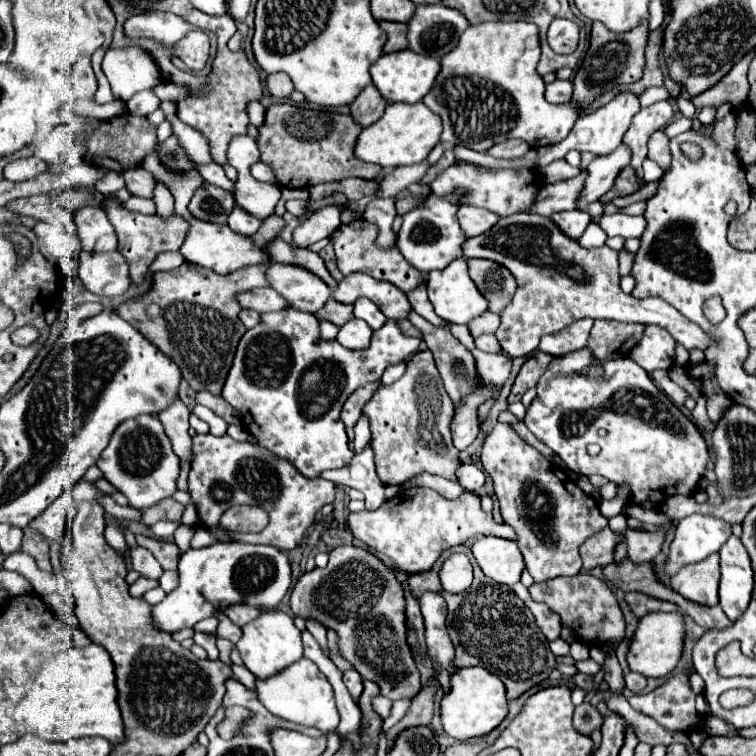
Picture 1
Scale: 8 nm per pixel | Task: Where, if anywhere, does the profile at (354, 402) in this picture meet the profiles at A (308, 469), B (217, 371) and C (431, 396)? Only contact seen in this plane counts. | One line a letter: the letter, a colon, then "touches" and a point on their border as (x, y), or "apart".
A: touches (349, 396)
B: apart
C: touches (369, 399)

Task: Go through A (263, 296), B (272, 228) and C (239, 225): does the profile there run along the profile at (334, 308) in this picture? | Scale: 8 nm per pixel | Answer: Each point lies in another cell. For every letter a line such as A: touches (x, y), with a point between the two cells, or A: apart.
A: apart
B: apart
C: apart

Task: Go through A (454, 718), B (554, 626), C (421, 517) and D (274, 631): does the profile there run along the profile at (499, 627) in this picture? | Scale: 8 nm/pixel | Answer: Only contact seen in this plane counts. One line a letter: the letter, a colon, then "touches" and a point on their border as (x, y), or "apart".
A: touches (491, 673)
B: touches (535, 621)
C: touches (428, 569)
D: apart

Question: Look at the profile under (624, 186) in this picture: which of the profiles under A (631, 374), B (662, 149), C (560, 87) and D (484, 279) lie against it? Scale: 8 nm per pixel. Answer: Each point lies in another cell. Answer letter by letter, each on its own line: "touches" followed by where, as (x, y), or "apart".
A: apart
B: apart
C: apart
D: apart

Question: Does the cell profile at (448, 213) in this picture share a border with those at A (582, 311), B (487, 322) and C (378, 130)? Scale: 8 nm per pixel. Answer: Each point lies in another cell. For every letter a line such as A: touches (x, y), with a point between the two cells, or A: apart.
A: touches (461, 247)
B: apart
C: apart

